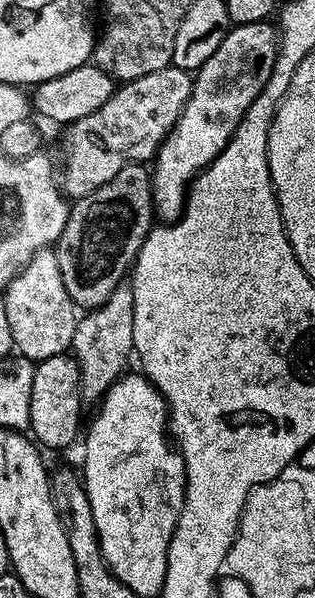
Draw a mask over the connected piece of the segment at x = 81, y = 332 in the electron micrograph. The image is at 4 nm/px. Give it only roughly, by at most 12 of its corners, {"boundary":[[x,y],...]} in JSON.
{"boundary":[[123,283],[74,332],[82,400],[97,403],[134,353]]}

